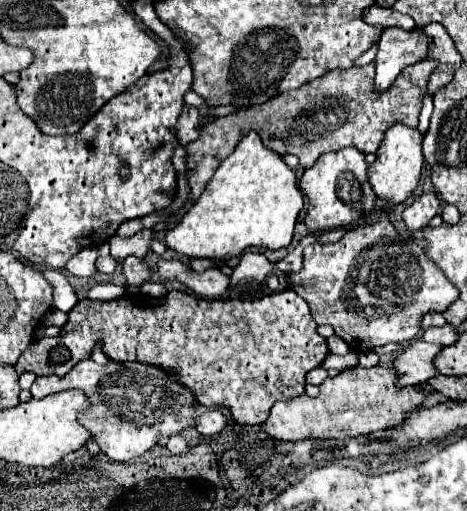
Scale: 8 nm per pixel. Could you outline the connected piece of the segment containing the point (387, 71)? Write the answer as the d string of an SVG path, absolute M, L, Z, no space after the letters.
M386 28L378 40L378 54L374 58L374 88L378 92L388 90L406 66L412 66L426 58L426 50L428 40L418 28L412 32L406 32L402 28Z

